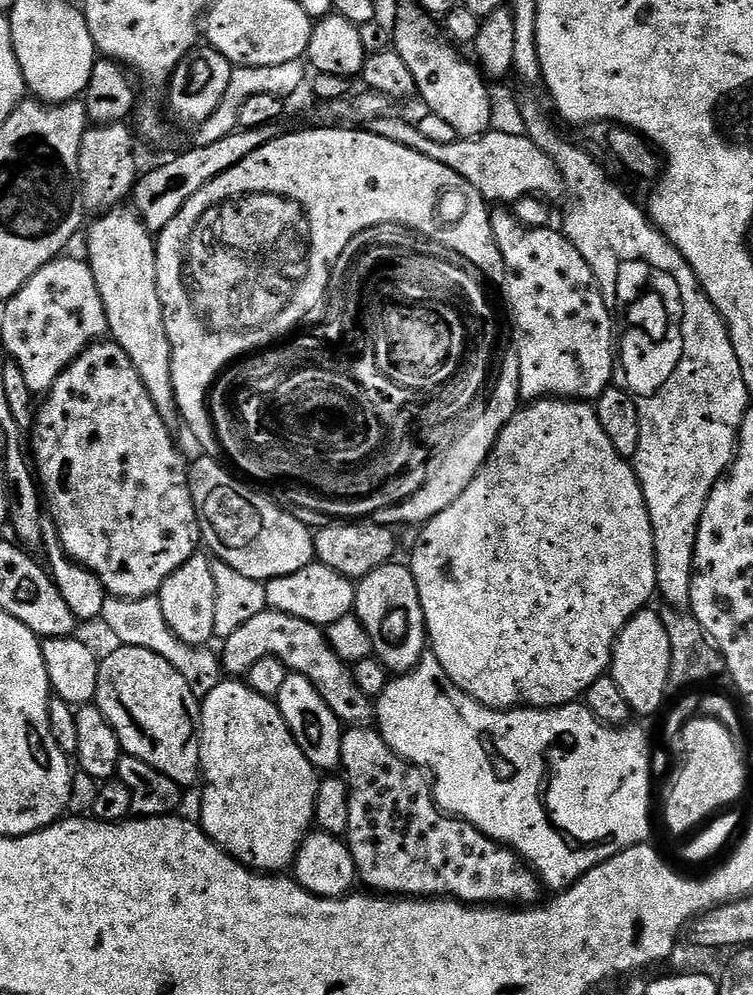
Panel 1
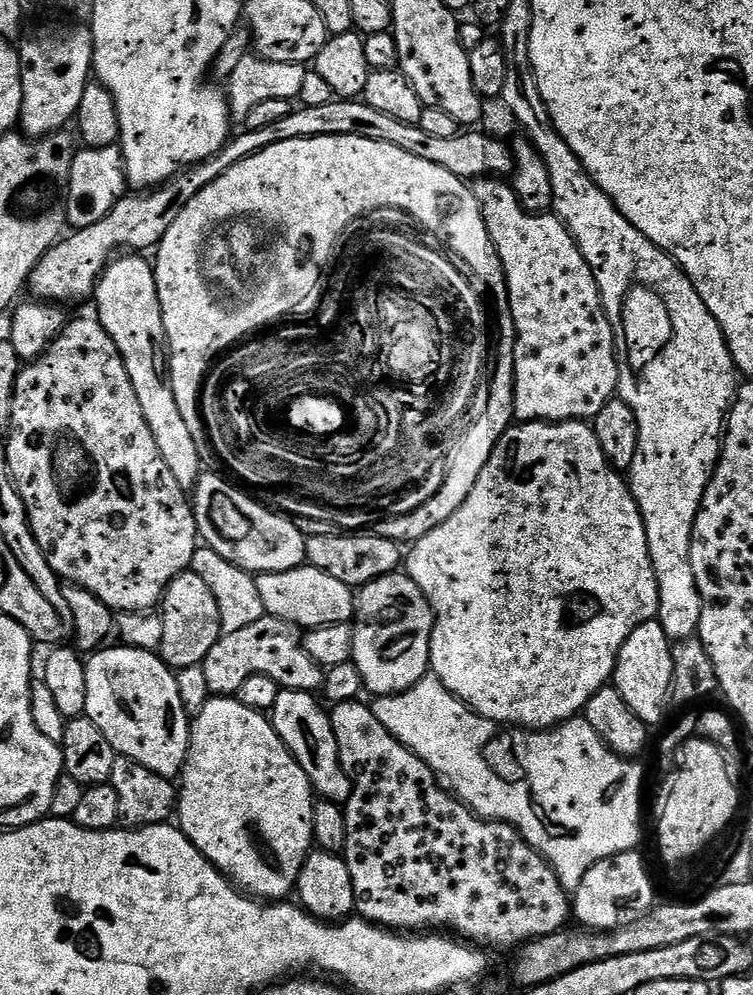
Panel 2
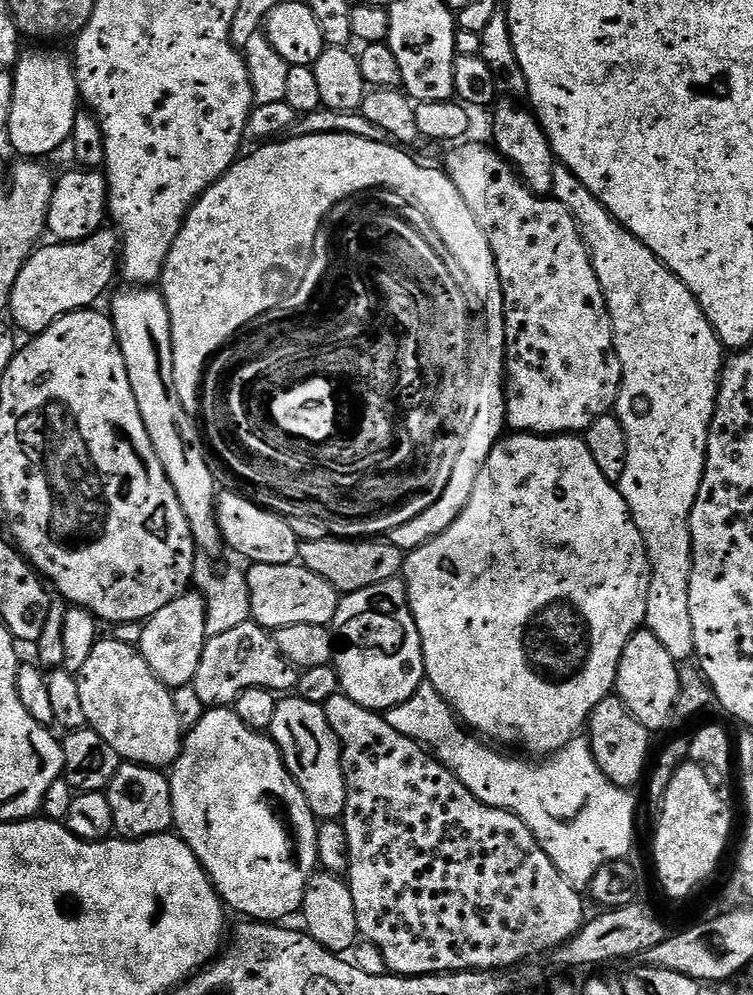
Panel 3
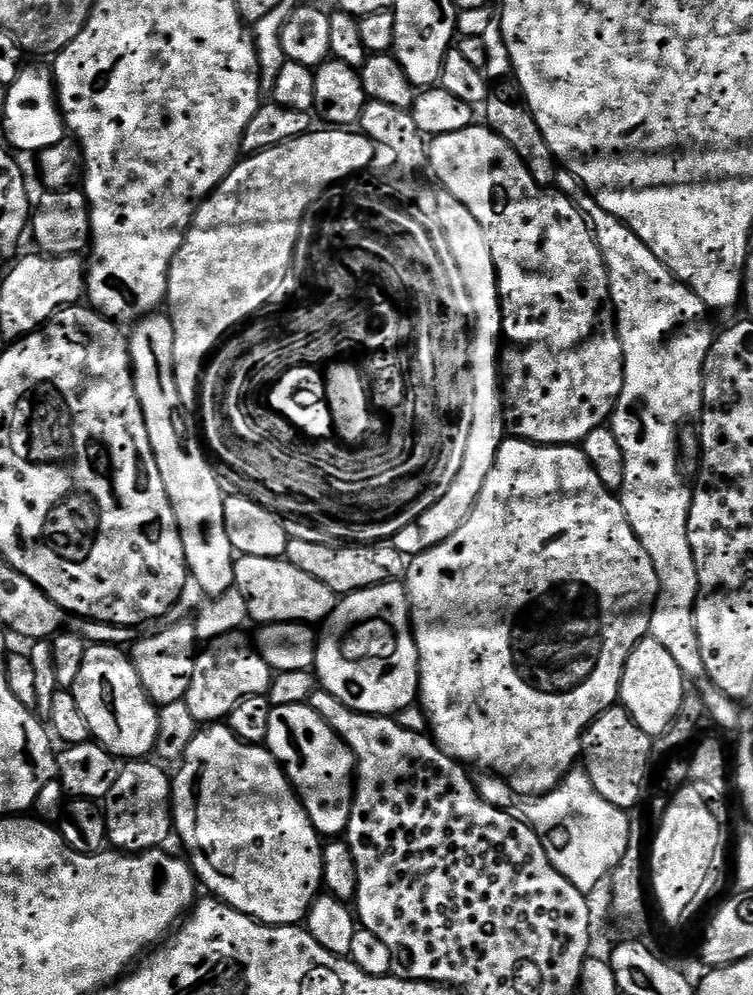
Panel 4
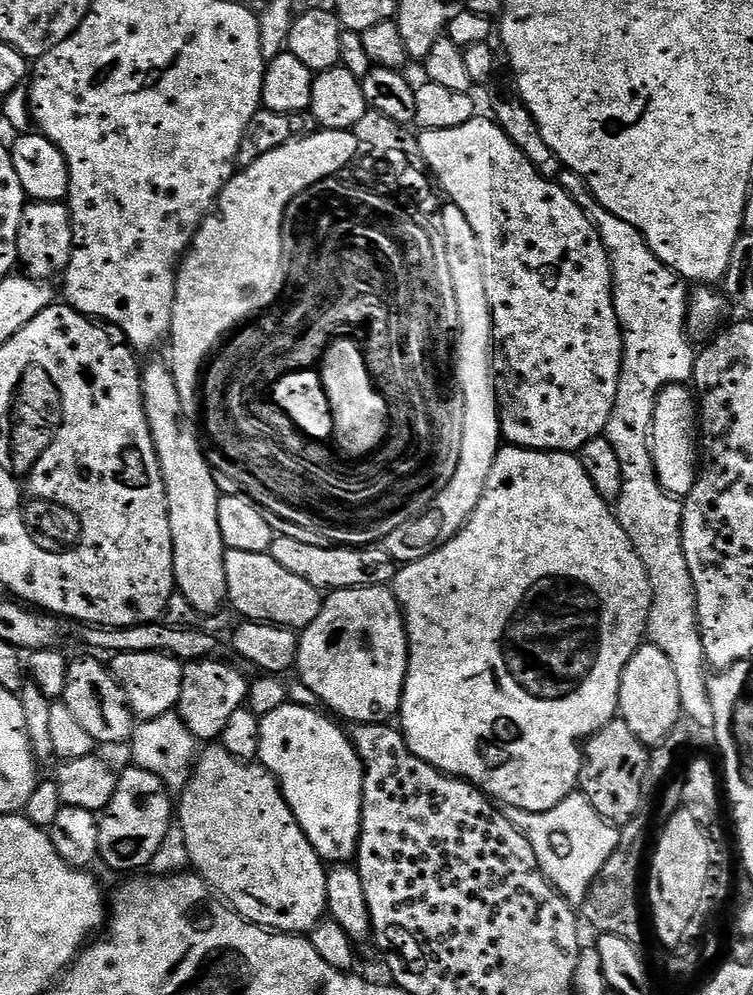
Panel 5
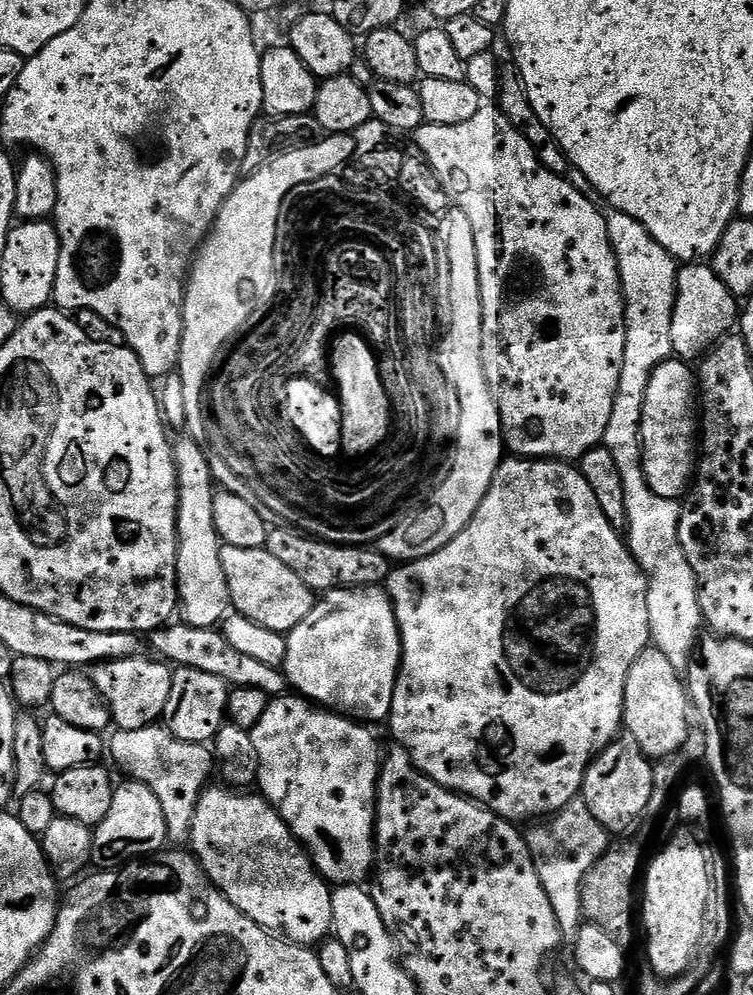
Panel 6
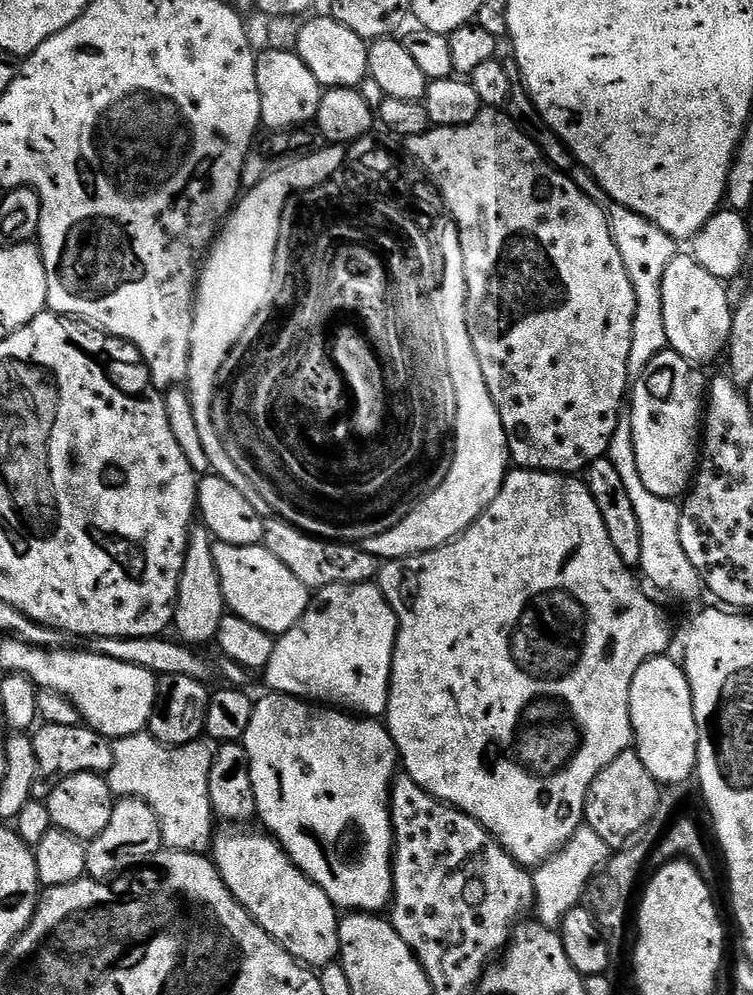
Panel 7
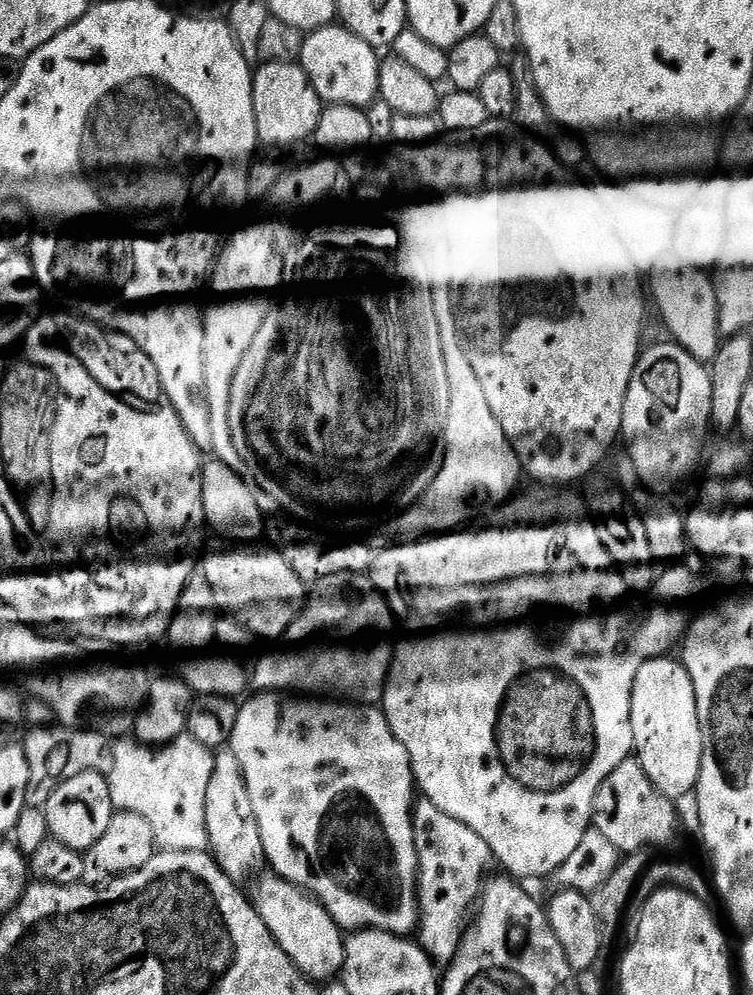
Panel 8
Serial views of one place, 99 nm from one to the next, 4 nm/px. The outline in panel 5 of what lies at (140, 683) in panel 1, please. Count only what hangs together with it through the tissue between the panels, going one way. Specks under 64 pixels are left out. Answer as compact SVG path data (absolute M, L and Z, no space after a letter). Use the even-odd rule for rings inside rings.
M73 659L69 663L62 703L70 706L74 718L78 718L78 722L89 732L90 738L96 740L97 745L131 741L134 717L124 688L111 671L105 665L103 668L98 661Z

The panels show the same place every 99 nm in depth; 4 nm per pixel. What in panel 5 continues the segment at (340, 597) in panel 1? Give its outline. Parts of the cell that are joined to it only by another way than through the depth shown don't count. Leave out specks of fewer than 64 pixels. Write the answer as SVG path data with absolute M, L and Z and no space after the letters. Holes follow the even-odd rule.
M228 548L224 554L226 586L229 605L233 604L244 620L258 620L261 624L281 624L284 628L303 630L318 618L322 603L321 589L310 586L310 582L290 574L278 566L268 552L247 552Z

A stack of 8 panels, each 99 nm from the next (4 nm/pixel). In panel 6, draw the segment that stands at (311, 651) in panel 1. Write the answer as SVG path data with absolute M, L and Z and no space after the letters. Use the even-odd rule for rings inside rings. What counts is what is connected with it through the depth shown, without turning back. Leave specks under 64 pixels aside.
M177 667L173 671L172 681L170 682L170 698L166 698L166 710L162 717L163 727L168 728L170 734L174 734L174 738L178 738L182 742L211 745L215 741L218 730L226 723L229 691L230 685L216 674L208 674L203 670L192 668Z

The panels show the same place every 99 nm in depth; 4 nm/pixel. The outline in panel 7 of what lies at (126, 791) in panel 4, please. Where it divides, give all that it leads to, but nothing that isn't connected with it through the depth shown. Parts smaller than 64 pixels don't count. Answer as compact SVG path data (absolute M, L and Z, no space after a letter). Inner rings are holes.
M125 796L113 803L106 830L102 830L102 834L95 836L88 844L87 875L94 880L111 881L151 860L161 848L158 814L145 800L140 800L137 796Z

